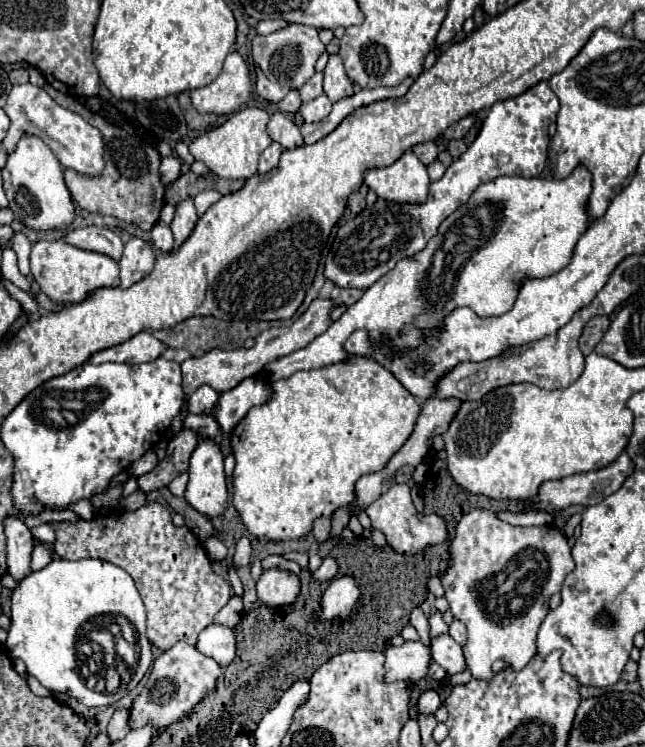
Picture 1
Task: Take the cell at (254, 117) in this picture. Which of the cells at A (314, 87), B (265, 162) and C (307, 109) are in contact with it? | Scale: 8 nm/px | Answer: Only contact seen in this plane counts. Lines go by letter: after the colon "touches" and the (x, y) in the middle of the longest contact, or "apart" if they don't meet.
A: apart
B: touches (260, 156)
C: apart

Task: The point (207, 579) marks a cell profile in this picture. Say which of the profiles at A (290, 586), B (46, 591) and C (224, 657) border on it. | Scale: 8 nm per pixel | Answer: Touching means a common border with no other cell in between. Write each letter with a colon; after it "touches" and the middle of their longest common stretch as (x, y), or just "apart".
A: apart
B: touches (130, 577)
C: touches (200, 632)

